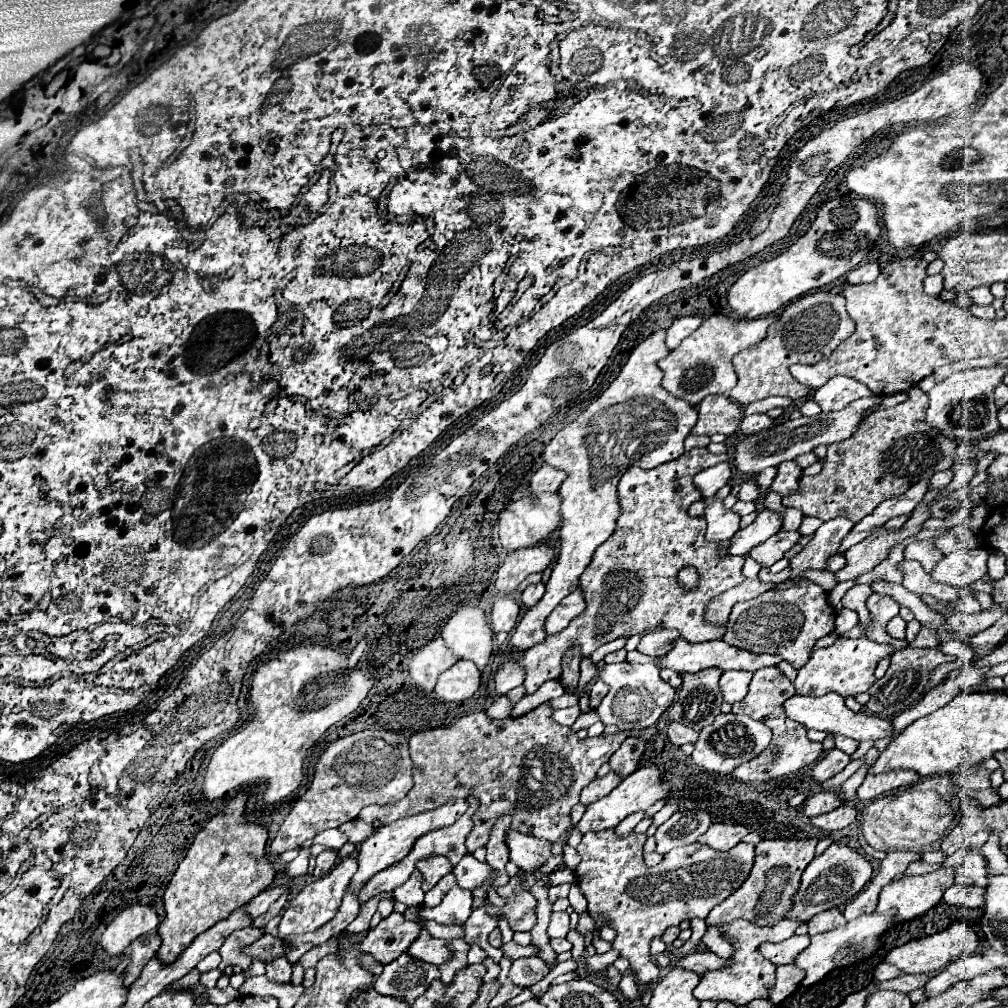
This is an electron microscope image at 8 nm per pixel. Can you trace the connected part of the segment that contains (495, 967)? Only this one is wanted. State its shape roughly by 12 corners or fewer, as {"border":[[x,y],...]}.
{"border":[[486,958],[482,964],[488,968],[484,974],[486,982],[496,980],[500,974],[500,964],[492,958]]}

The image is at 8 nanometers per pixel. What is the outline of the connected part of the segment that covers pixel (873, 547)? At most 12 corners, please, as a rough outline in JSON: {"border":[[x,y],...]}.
{"border":[[928,504],[899,530],[882,529],[844,552],[836,582],[874,570],[900,540],[922,530]]}

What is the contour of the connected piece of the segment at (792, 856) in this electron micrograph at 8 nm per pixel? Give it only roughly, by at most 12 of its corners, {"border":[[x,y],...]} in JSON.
{"border":[[816,838],[760,840],[750,876],[712,908],[724,930],[774,926],[792,908]]}

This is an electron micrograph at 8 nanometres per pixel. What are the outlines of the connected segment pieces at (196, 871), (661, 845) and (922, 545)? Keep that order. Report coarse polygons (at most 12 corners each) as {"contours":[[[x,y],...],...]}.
{"contours":[[[240,792],[196,834],[164,892],[156,958],[270,886],[268,830]],[[700,810],[676,812],[658,826],[656,852],[696,842],[710,826]],[[930,540],[906,546],[904,558],[930,572],[942,554]]]}

